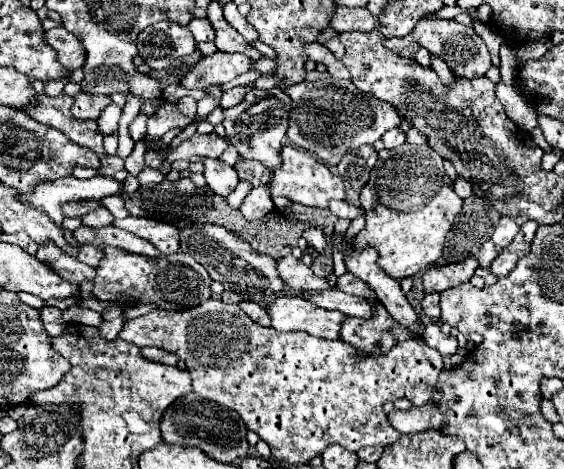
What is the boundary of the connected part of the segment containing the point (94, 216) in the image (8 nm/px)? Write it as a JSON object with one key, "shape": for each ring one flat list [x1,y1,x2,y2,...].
{"shape":[[98,208,88,212,86,216,82,216,82,224,90,226,90,228,102,228,102,226,110,226,114,220,114,216,106,210,106,208]]}

